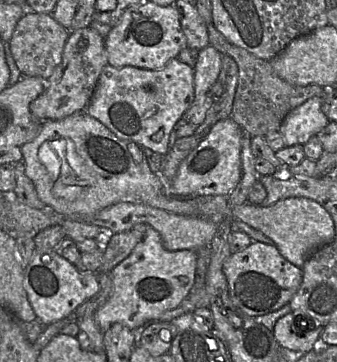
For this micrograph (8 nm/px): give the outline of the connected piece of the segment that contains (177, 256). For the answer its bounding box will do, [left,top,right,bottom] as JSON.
[96,225,197,332]

